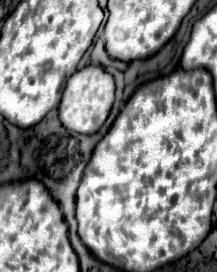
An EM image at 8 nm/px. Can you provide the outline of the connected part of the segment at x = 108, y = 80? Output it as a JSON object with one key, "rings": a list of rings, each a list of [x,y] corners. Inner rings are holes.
{"rings":[[[88,65],[80,71],[76,71],[62,93],[62,101],[60,101],[60,121],[66,129],[76,131],[76,133],[84,133],[84,135],[92,135],[96,131],[100,131],[100,127],[104,125],[104,121],[110,115],[110,109],[114,105],[114,77],[110,73],[106,73],[102,67],[94,67]]]}

